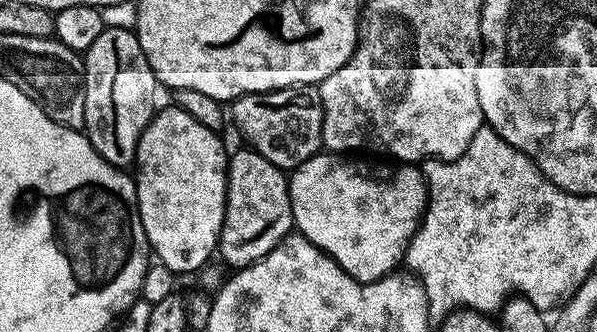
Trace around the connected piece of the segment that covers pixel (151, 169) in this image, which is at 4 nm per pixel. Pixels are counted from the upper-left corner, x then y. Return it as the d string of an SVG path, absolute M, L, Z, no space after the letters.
M168 106L168 110L160 109L156 113L137 144L133 177L147 245L160 263L166 265L174 275L182 276L201 269L210 260L211 254L213 258L219 245L219 233L223 227L227 203L229 150L223 147L216 131L205 128L205 124L198 120L193 120L193 116L189 116L189 112L179 106Z

